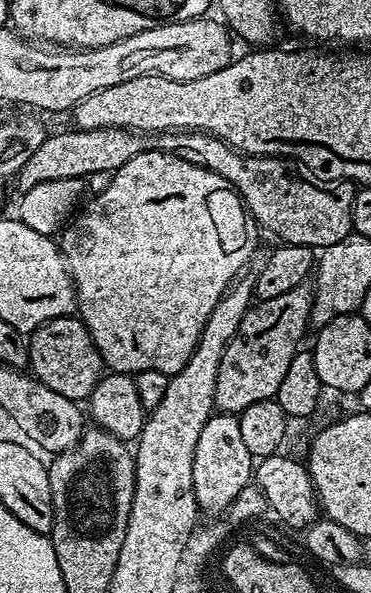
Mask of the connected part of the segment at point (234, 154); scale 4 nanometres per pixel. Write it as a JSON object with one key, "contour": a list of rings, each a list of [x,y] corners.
{"contour":[[[105,127],[91,131],[69,130],[58,131],[55,135],[54,132],[47,134],[40,149],[36,149],[36,153],[32,153],[28,161],[24,161],[16,176],[19,192],[31,191],[44,181],[85,180],[94,173],[115,172],[128,165],[128,161],[132,161],[132,157],[140,153],[159,151],[223,175],[238,190],[249,218],[257,226],[259,223],[272,234],[279,235],[283,244],[325,249],[336,245],[336,241],[340,241],[345,235],[351,234],[355,184],[341,179],[318,179],[293,159],[284,159],[277,155],[243,155],[229,147],[224,140],[203,131],[143,133],[128,131],[125,127]]]}

